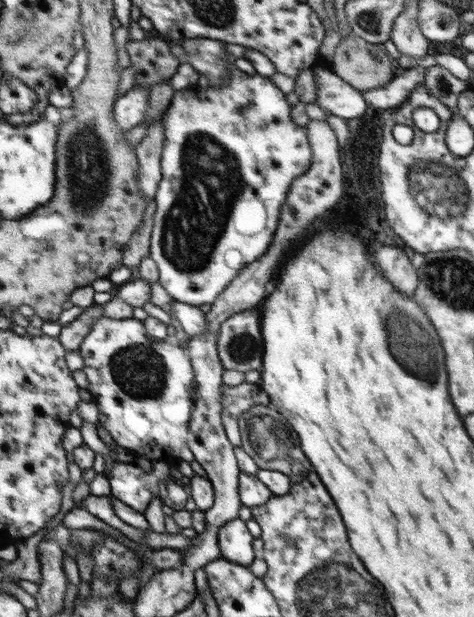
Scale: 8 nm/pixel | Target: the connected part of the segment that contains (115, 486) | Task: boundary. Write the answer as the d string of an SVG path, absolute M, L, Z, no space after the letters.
M131 458L125 462L115 462L106 476L112 496L142 514L147 503L158 497L158 482L165 477L169 477L169 471L163 458L151 461L149 473L134 465Z

